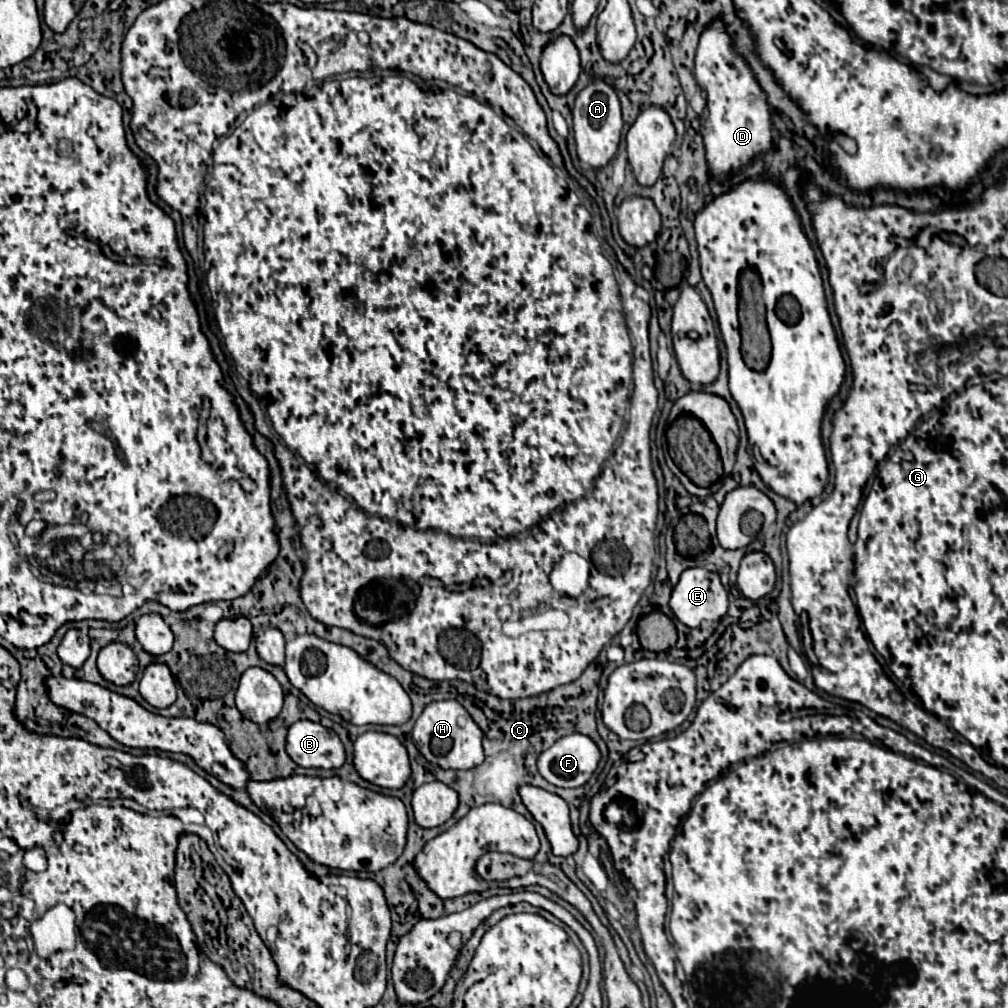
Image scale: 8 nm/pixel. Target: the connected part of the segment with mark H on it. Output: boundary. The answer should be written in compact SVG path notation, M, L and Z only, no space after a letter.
M454 699L432 701L430 705L426 705L412 729L412 741L416 743L418 751L430 763L440 765L442 769L472 769L480 765L484 761L482 737L484 733L474 723L470 713Z

